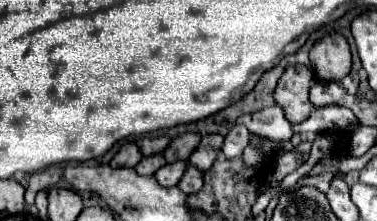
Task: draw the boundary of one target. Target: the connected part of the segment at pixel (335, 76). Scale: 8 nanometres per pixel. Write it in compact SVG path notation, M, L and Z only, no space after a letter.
M331 33L311 49L311 69L317 81L339 83L351 71L351 49L341 33Z

